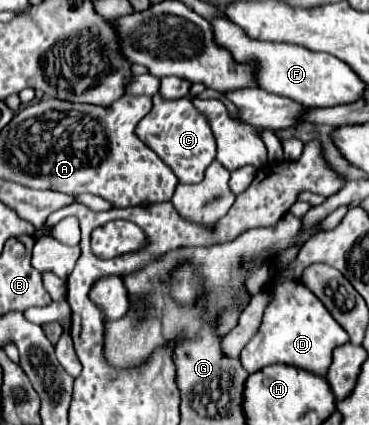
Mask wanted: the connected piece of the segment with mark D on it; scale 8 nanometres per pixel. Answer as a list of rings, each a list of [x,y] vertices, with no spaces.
[[[280,271],[272,279],[270,303],[264,309],[262,329],[242,349],[240,363],[248,373],[256,373],[266,365],[292,365],[304,371],[326,375],[332,361],[332,349],[348,343],[348,333],[332,319],[316,295],[298,279],[288,279]]]

